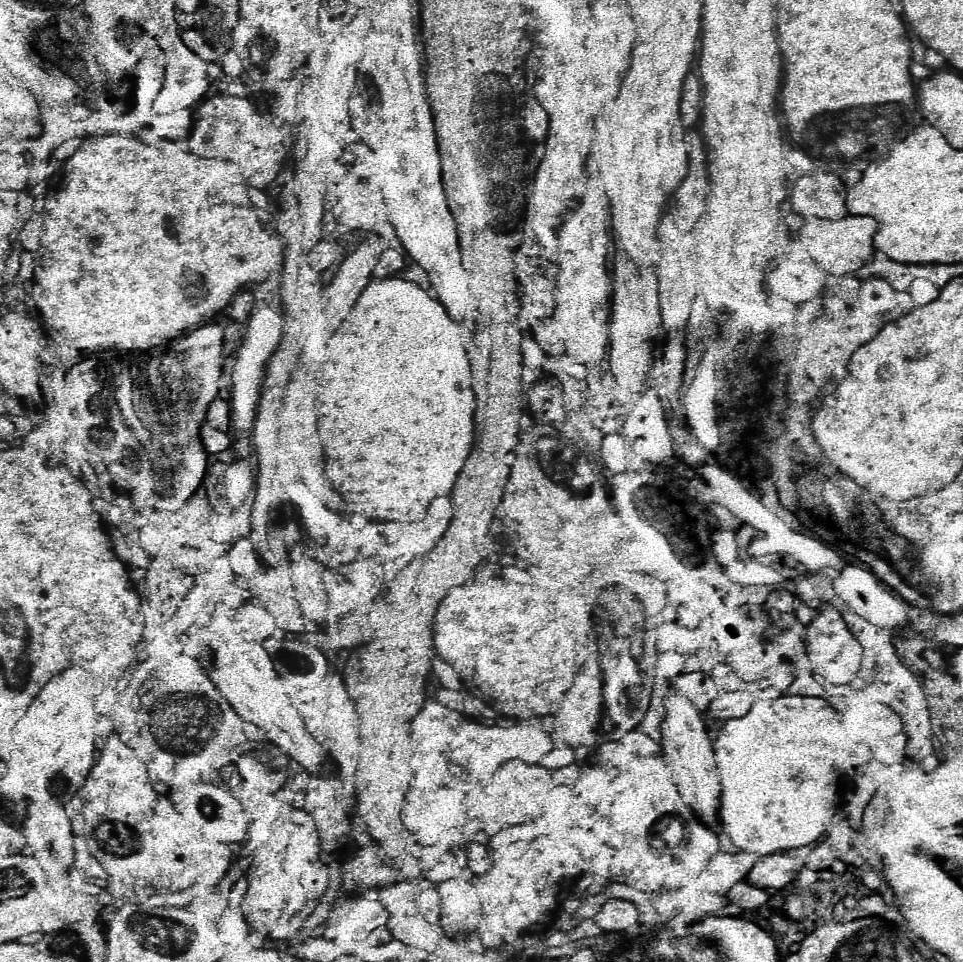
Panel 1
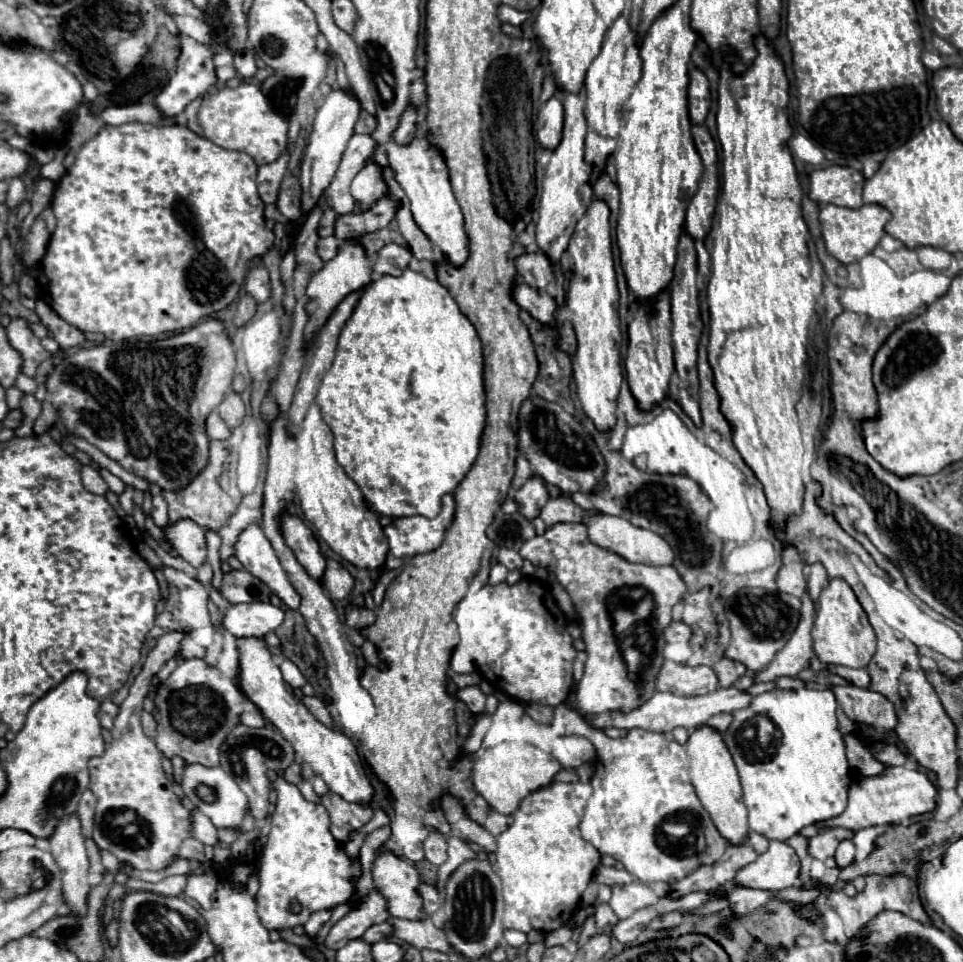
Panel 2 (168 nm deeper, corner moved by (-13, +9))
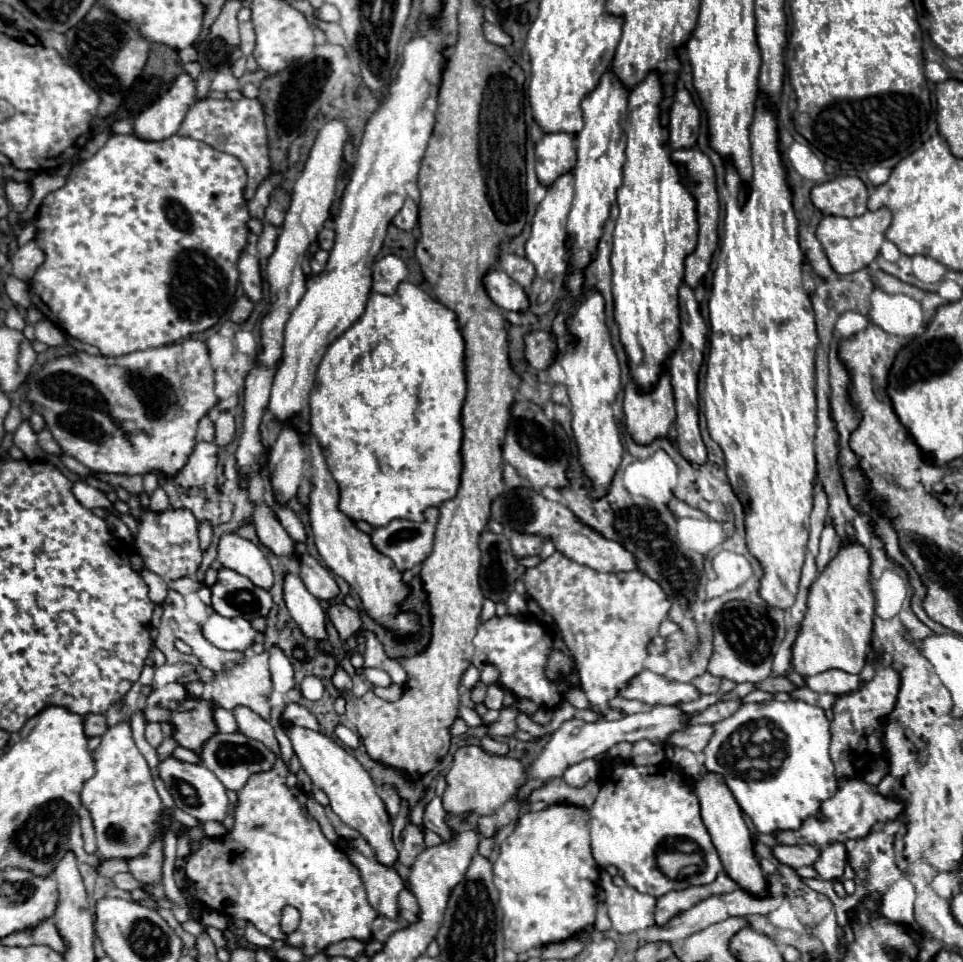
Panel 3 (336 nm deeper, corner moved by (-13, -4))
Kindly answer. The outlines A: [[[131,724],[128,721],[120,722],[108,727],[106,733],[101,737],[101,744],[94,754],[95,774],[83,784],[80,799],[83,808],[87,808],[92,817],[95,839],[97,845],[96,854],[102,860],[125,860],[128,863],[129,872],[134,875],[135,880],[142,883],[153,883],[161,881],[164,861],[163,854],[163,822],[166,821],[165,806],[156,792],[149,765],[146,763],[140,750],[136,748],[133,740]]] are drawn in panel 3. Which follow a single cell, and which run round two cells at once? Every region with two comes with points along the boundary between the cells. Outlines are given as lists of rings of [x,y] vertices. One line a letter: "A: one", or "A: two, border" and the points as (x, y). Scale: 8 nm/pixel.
A: two, border (161, 840), (157, 839), (143, 855), (127, 861)

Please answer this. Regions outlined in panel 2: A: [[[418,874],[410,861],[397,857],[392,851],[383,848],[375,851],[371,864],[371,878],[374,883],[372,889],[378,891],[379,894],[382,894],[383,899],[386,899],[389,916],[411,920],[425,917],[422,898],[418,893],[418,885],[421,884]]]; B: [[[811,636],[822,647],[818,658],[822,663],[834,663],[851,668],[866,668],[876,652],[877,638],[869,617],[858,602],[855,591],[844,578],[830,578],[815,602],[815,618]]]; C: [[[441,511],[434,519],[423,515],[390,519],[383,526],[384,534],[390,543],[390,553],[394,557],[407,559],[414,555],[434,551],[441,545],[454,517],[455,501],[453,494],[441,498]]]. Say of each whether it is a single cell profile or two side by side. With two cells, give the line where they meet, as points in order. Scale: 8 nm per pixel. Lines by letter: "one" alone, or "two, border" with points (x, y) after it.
A: one
B: one
C: one

